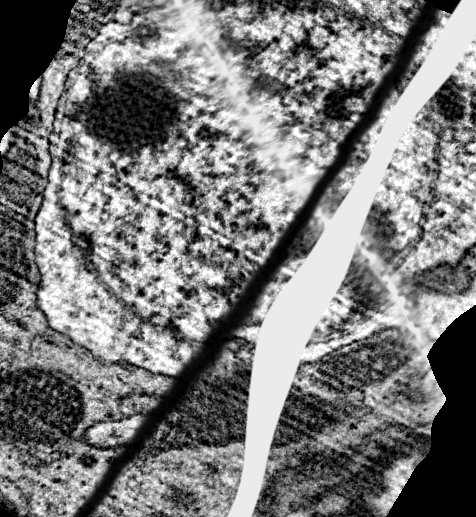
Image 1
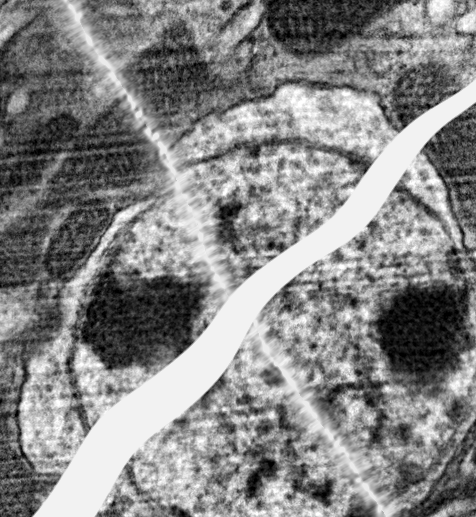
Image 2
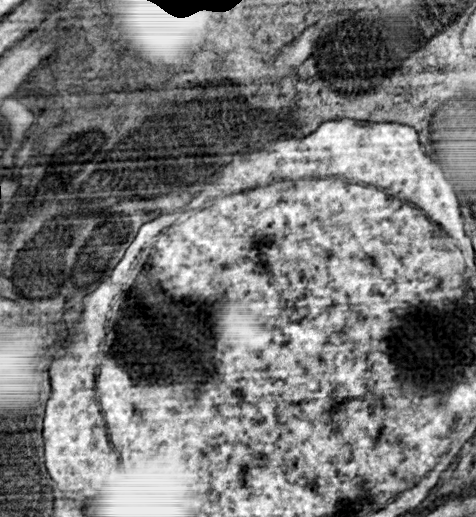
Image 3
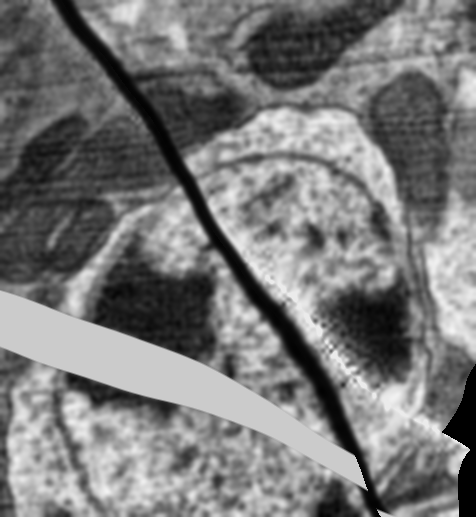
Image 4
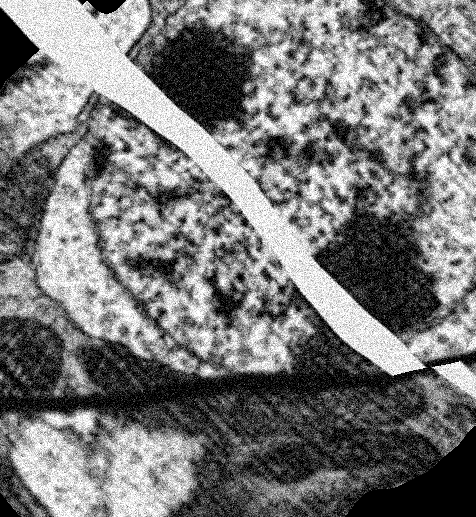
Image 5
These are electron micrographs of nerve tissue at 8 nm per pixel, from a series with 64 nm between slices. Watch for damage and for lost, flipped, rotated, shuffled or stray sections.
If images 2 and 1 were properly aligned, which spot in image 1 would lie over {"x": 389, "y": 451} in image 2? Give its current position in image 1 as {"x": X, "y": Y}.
{"x": 221, "y": 29}

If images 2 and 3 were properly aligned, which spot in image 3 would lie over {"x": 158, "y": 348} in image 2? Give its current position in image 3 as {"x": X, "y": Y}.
{"x": 185, "y": 367}

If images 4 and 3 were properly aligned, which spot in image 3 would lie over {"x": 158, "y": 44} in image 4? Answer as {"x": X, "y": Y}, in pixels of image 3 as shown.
{"x": 224, "y": 56}

